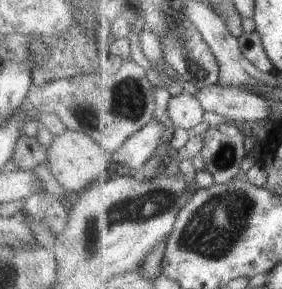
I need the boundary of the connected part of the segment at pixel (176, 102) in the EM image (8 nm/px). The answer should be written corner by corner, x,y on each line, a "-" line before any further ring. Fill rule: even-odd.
184,92
171,98
168,110
171,121
176,124
177,128
188,131
204,122
202,120
204,120
204,114
206,114
202,102

